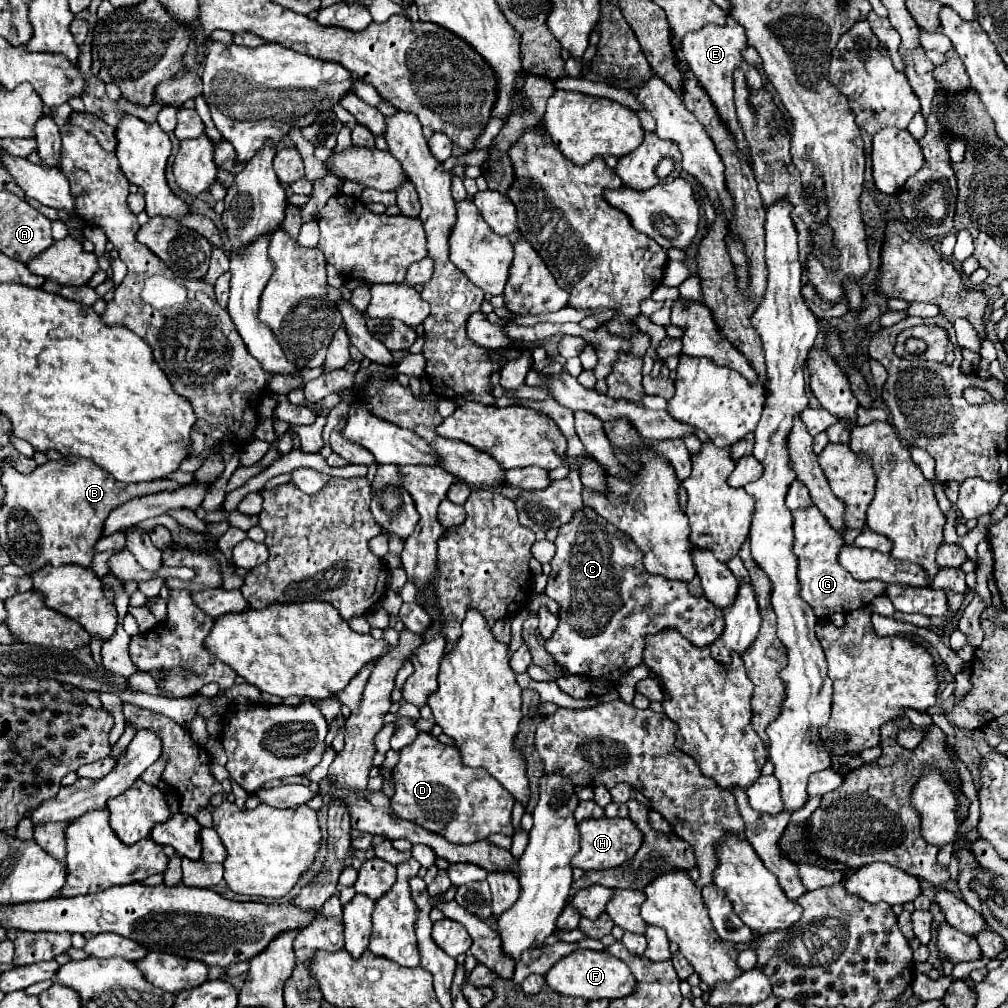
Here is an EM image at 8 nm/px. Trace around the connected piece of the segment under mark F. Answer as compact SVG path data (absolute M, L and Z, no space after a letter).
M577 950L577 954L569 954L569 958L561 958L561 962L557 962L553 970L549 970L545 980L555 992L563 996L581 996L585 1000L625 998L633 994L637 988L637 980L625 962L621 962L619 958L607 952L593 952L593 950Z

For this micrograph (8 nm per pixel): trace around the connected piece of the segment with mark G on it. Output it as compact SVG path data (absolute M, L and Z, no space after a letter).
M809 504L803 510L793 512L795 520L795 544L793 552L799 560L799 596L815 610L815 614L823 614L827 618L833 614L831 610L855 610L863 606L863 600L871 604L873 598L885 596L887 584L883 582L859 582L855 580L837 560L841 548L845 546L843 538L825 522L825 516L819 514L815 504Z

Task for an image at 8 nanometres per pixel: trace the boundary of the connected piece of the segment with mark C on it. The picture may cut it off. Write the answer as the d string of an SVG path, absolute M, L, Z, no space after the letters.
M583 508L581 514L573 518L573 522L559 528L555 546L557 554L551 560L551 574L545 594L553 598L561 610L559 626L545 642L545 650L557 660L557 664L563 666L567 674L587 676L589 680L603 678L617 684L631 668L643 662L647 636L667 628L679 630L697 648L711 646L717 638L721 638L725 628L721 610L717 610L703 596L689 594L687 582L645 574L645 570L641 570L641 550L631 542L631 538L625 538L625 534L605 522L597 512Z

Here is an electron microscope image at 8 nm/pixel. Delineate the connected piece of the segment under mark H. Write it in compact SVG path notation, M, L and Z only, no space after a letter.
M599 818L599 820L585 820L579 824L581 832L581 850L573 858L573 866L581 870L605 870L617 868L623 862L631 860L643 844L643 832L635 826L631 818Z

